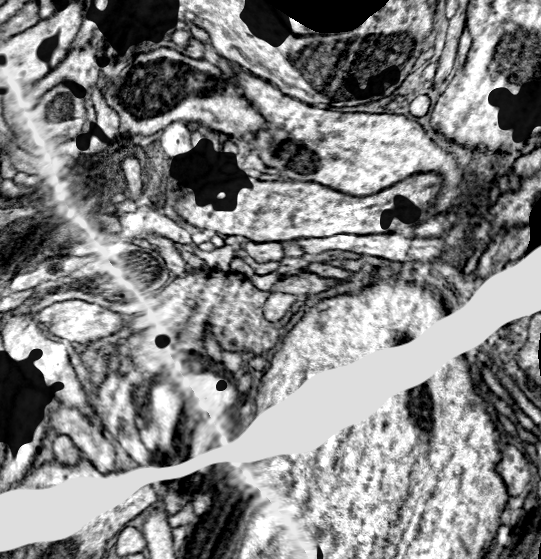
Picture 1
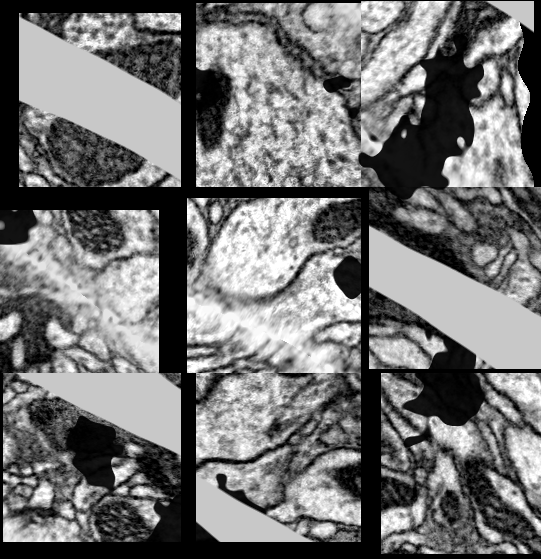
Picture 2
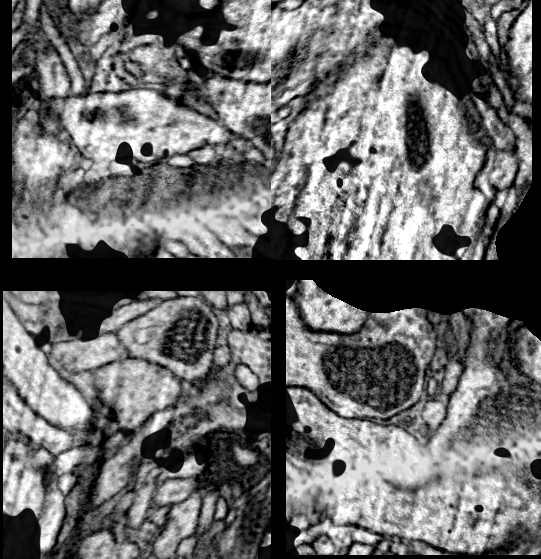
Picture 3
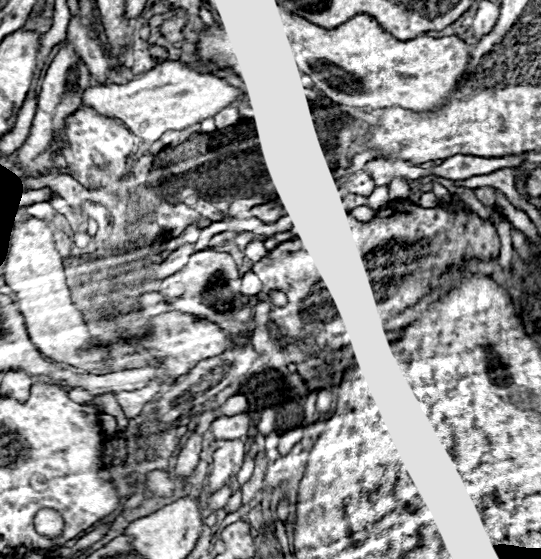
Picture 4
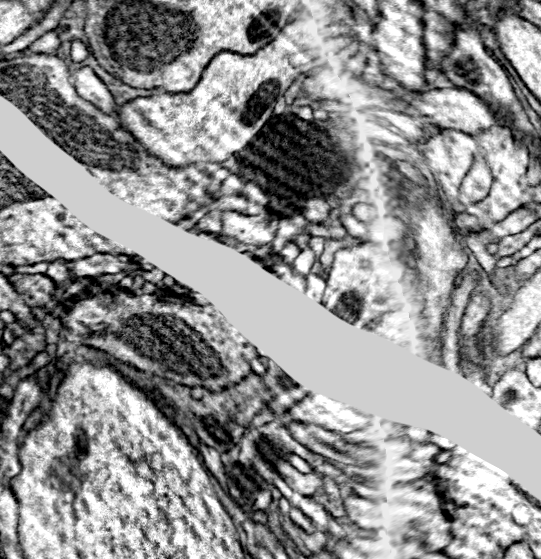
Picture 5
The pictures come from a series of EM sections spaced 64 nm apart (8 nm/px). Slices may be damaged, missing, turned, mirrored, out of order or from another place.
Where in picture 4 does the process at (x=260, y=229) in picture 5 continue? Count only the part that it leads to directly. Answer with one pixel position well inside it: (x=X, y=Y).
(x=358, y=182)

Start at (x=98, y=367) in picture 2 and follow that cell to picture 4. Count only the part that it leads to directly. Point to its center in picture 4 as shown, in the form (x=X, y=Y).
(x=224, y=429)

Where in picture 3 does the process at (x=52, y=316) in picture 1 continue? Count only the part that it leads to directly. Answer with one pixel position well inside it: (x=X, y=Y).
(x=135, y=389)

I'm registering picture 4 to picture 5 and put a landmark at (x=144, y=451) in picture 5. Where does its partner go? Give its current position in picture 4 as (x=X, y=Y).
(x=430, y=383)

